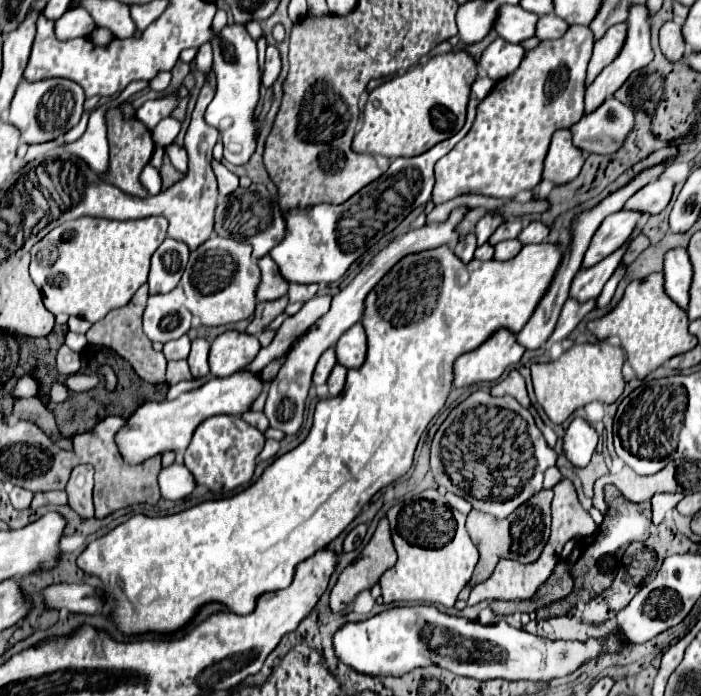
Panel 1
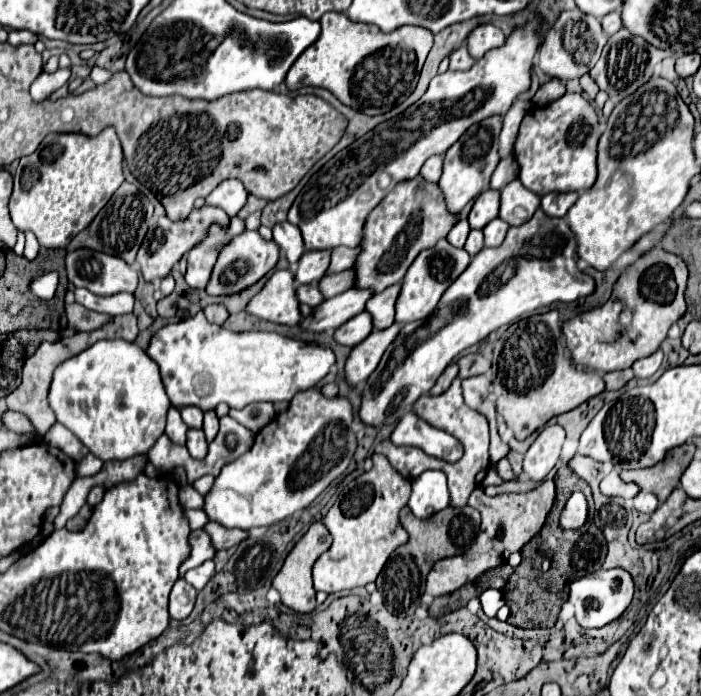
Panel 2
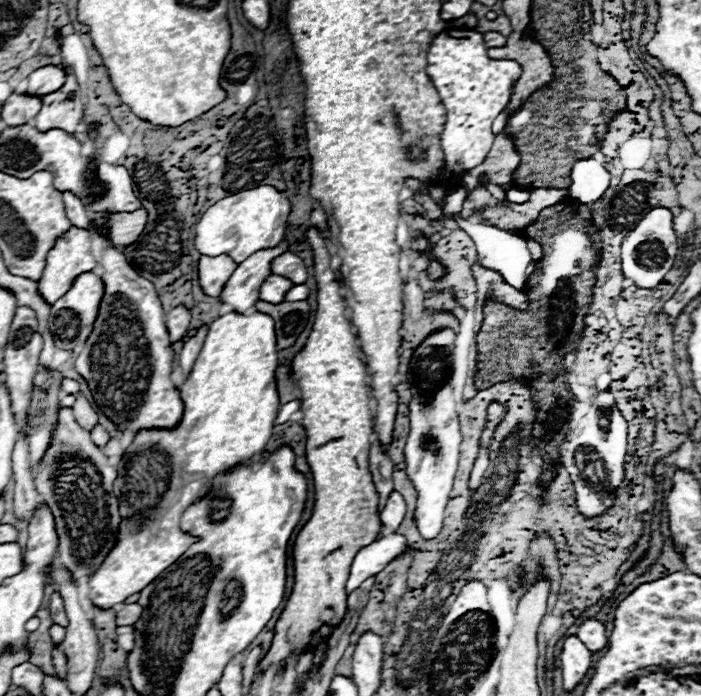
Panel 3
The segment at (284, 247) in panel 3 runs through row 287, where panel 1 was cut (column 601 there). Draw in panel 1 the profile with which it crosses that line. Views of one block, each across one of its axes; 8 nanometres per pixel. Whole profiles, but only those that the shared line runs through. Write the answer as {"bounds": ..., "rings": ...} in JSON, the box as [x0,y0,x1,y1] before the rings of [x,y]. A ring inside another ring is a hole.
{"bounds":[582,210,642,268],"rings":[[[620,210],[616,214],[610,214],[600,224],[598,232],[594,234],[594,238],[592,238],[592,242],[586,250],[582,268],[596,266],[600,260],[604,260],[608,254],[612,254],[618,246],[622,246],[628,240],[628,236],[632,234],[632,230],[638,224],[640,216],[642,214],[630,212],[630,210]]]}

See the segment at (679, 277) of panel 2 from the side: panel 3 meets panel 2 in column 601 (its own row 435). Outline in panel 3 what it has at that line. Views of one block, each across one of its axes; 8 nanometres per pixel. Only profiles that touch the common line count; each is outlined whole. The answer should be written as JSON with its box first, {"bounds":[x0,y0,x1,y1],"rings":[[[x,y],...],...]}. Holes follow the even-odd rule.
{"bounds":[258,228,380,672],"rings":[[[316,228],[308,230],[308,242],[314,252],[314,278],[318,284],[318,310],[316,310],[316,322],[314,330],[300,354],[296,354],[292,362],[292,376],[300,380],[302,390],[302,426],[306,428],[306,460],[312,468],[312,476],[316,482],[316,500],[314,500],[314,512],[310,520],[302,526],[302,530],[296,536],[296,542],[292,546],[292,558],[294,558],[294,572],[296,582],[294,590],[284,606],[284,612],[280,614],[280,620],[274,628],[274,642],[268,650],[266,658],[260,662],[258,670],[264,672],[270,664],[284,666],[286,658],[292,652],[302,654],[308,644],[312,642],[312,636],[322,626],[336,628],[348,610],[348,594],[346,594],[346,580],[350,574],[350,566],[358,550],[372,544],[378,530],[380,530],[380,518],[378,518],[378,492],[374,488],[370,470],[368,470],[368,446],[372,436],[372,400],[370,400],[370,388],[366,386],[366,366],[358,358],[358,342],[352,332],[350,320],[344,316],[346,306],[344,298],[340,294],[340,286],[336,282],[336,274],[330,268],[330,254],[326,248],[326,240],[318,234]]]}

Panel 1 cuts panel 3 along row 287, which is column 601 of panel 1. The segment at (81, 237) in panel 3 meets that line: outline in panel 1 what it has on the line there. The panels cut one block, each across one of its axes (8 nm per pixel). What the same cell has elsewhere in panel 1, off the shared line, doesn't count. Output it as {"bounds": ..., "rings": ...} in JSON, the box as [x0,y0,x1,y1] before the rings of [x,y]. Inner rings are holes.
{"bounds":[586,24,626,86],"rings":[[[616,24],[612,26],[594,46],[594,54],[592,54],[592,60],[590,60],[590,66],[588,66],[588,76],[586,76],[586,86],[590,86],[590,82],[594,82],[594,78],[598,76],[598,72],[608,66],[616,56],[618,56],[618,50],[622,48],[626,40],[626,24]]]}

